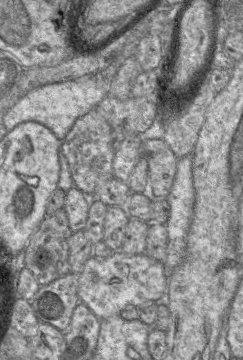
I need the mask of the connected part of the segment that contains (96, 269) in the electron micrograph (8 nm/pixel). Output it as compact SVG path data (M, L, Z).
M114 251L111 256L105 259L90 257L78 274L79 302L84 303L99 319L120 316L120 312L128 305L141 306L144 303L165 301L168 277L169 271L164 263L153 259L146 253L128 255L122 251Z

